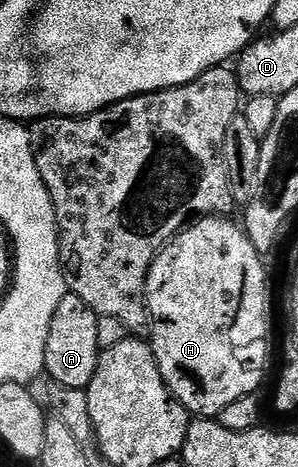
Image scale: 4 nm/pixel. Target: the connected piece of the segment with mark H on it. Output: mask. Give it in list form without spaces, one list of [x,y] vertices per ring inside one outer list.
[[[222,215],[203,217],[187,224],[186,228],[158,253],[152,263],[146,280],[146,311],[148,314],[148,344],[156,363],[160,367],[160,375],[164,383],[170,388],[170,393],[183,405],[191,415],[198,417],[217,418],[228,403],[236,403],[236,399],[257,394],[262,380],[266,377],[266,368],[270,365],[270,285],[266,282],[264,258],[252,247],[246,238],[245,228],[241,224],[233,225],[230,219]]]

